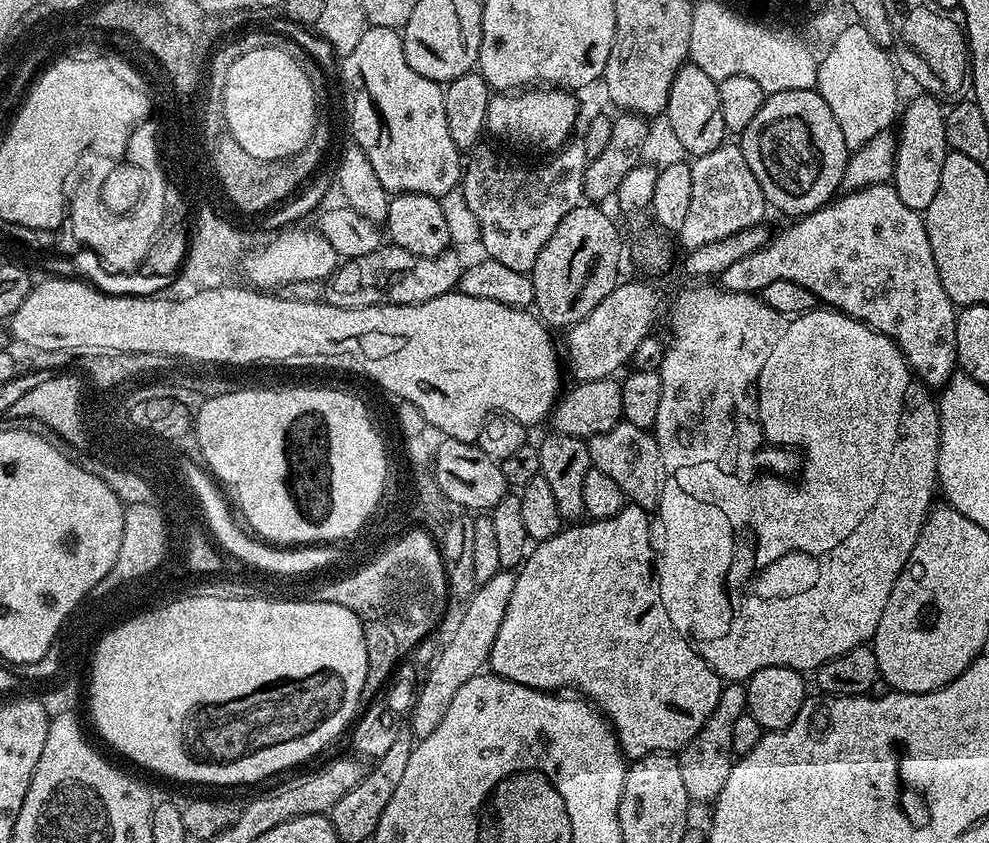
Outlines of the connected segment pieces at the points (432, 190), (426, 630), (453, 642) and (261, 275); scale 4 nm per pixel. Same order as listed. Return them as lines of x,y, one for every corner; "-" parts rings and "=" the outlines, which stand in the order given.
371,26
366,29
348,56
347,80
351,81
356,100
355,125
359,139
354,144
365,152
389,194
413,192
441,198
458,188
462,180
462,152
454,146
454,138
450,138
446,126
443,87
430,78
422,78
406,62
404,37
397,29
=
424,530
415,535
406,534
405,540
396,544
388,555
380,557
371,568
335,587
324,588
318,602
346,606
346,610
364,620
384,620
384,624
392,624
392,632
400,636
400,644
409,644
415,649
421,640
433,635
432,627
443,618
444,607
450,604
440,545
=
502,570
494,574
494,578
479,585
476,593
463,605
464,613
461,614
452,637
445,642
444,648
442,644
436,653
436,659
427,665
428,673
425,676
423,673
410,713
410,731
417,741
434,734
454,694
458,694
459,688
466,686
470,678
481,675
488,668
490,650
494,646
494,638
498,638
498,626
502,626
502,618
506,618
506,606
510,606
510,594
514,594
515,581
515,571
=
293,226
287,230
281,230
271,237
268,249
260,248
257,252
249,251
243,257
244,276
249,285
257,290
267,289
268,276
281,286
300,279
316,279
325,281
338,267
338,257
334,246
326,242
326,238
319,230
312,232
304,226

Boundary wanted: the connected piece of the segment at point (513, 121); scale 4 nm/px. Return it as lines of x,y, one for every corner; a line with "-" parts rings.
536,86
533,87
531,90
520,90
517,92
520,92
517,94
517,96
512,96
513,94
496,94
493,95
491,99
489,99
487,131
491,133
491,135
493,132
493,134
496,136
509,136
510,139
517,140
517,142
520,144
529,144
529,146
532,148
552,148
548,150
559,150
563,148
565,144
569,143
571,136
568,135
571,134
572,127
574,127
576,124
576,100
574,97
572,97
575,95
573,95
571,91
558,88
555,86

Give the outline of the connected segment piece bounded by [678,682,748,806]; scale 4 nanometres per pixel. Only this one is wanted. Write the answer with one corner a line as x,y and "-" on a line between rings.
732,682
721,687
718,706
714,706
714,714
706,718
702,730
690,738
690,742
678,753
682,782
686,782
686,794
689,801
705,806
711,805
722,794
722,786
726,786
726,778
730,778
730,770
734,763
734,753
730,746
734,738
734,721
742,718
748,707
748,689
743,683

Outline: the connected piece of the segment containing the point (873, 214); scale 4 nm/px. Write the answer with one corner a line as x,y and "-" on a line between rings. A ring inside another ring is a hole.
885,182
883,184
875,184
869,188
859,188
856,192
845,191
839,198
833,199
825,204
823,208
819,208
818,211
812,212
808,216
799,217
795,222
789,224
792,225
785,232
780,232
777,236
775,233
768,243
764,247
759,248
754,254
746,254
746,258
732,263
718,278
719,287
726,292
751,292
758,294
763,288
770,286
770,282
778,282
779,280
798,282
798,286
806,286
806,290
810,290
815,294
817,301
821,305
842,312
846,316
853,316
853,318
860,320
876,332
889,336
900,347
900,352
907,360
908,367
919,378
921,384
932,390
943,388
946,381
952,379
958,368
956,362
956,313
958,308
957,305
952,303
952,299
946,294
946,290
942,290
942,278
938,278
938,266
934,266
934,254
930,250
930,238
926,238
926,226
924,225
923,215
919,211
906,206
902,199
898,198
893,185

